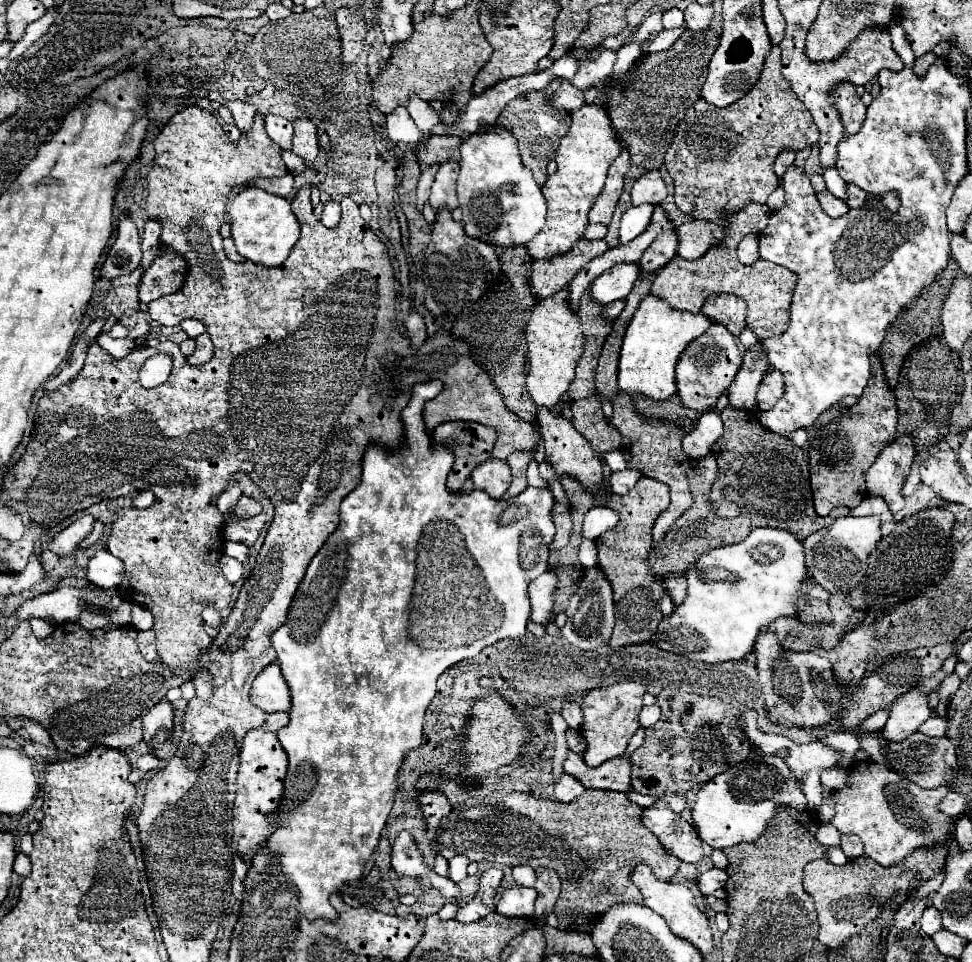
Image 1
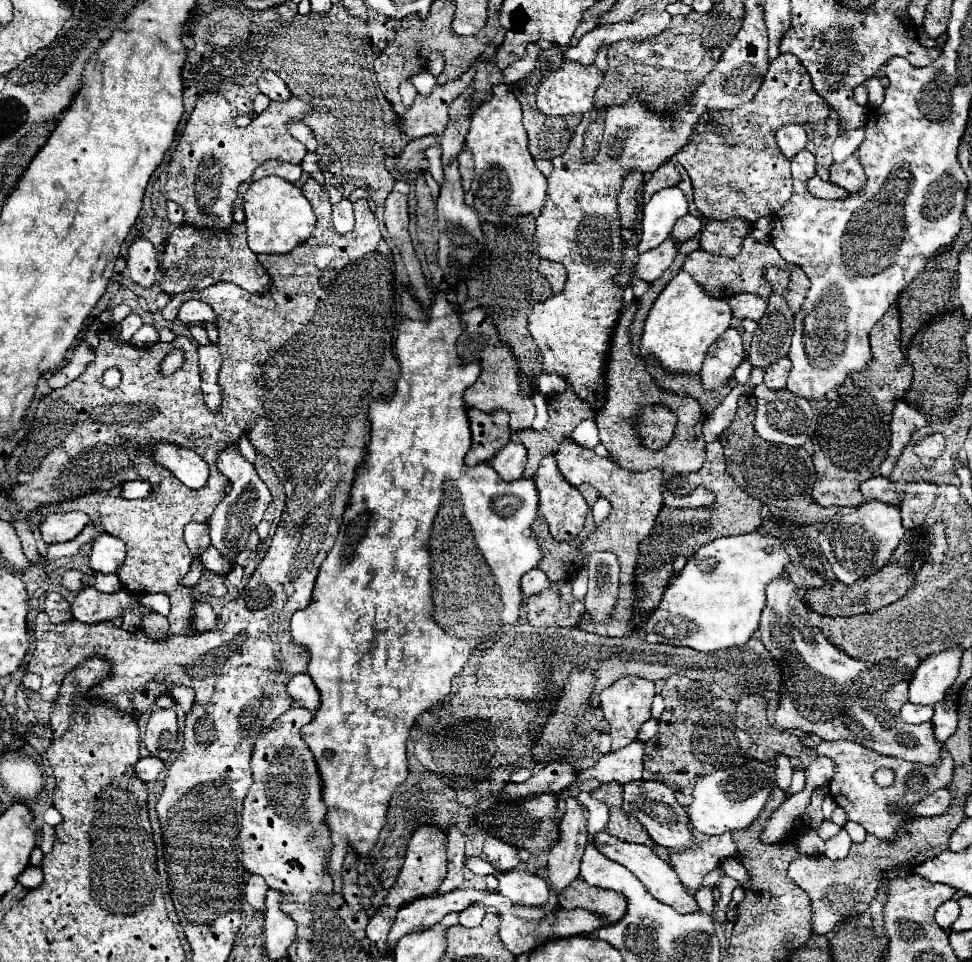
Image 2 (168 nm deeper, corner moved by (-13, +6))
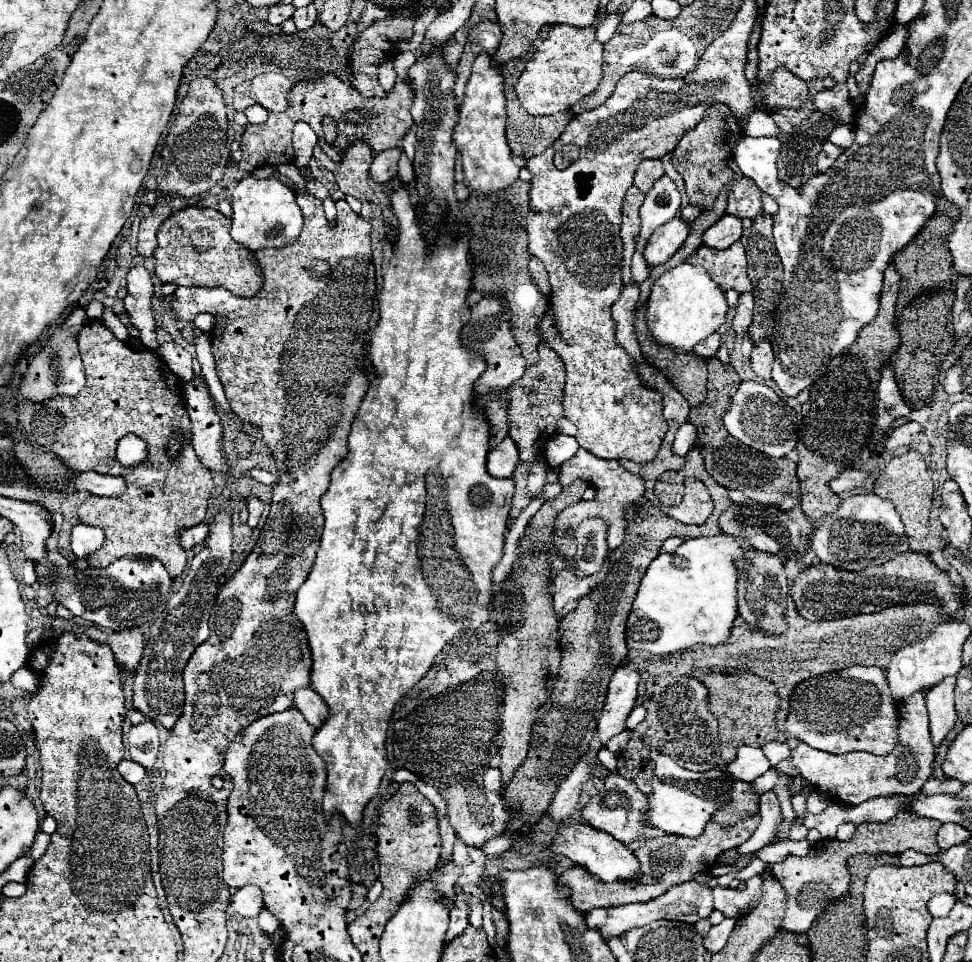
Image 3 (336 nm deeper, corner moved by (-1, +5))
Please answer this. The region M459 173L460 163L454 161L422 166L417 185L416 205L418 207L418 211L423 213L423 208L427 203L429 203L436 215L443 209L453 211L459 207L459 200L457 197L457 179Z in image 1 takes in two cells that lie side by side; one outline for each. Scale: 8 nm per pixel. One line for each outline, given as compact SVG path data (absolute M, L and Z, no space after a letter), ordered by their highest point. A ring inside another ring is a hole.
M446 161L439 163L429 197L429 205L436 215L443 209L453 211L459 207L457 197L457 179L459 173L459 162Z
M439 163L422 166L421 174L418 179L416 201L416 205L420 213L423 213L423 208L425 207L425 204L429 203L431 185L433 184L435 174L437 174L438 167Z

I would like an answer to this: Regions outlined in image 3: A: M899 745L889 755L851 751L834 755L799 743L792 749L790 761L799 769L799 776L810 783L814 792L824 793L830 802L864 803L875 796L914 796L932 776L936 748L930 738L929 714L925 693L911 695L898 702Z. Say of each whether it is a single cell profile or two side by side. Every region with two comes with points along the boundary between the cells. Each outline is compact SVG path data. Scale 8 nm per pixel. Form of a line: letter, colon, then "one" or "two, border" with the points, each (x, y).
A: one

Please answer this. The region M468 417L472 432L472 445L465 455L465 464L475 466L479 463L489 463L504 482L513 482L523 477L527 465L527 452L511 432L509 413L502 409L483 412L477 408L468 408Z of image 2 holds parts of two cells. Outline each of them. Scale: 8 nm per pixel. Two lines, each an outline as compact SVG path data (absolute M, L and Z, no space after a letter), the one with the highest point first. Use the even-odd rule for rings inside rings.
M468 408L468 417L472 445L464 462L467 466L489 463L514 438L509 413L502 409L483 412L477 408Z
M517 438L511 439L503 446L497 455L491 459L489 465L499 474L504 482L513 482L523 477L527 465L527 452Z

